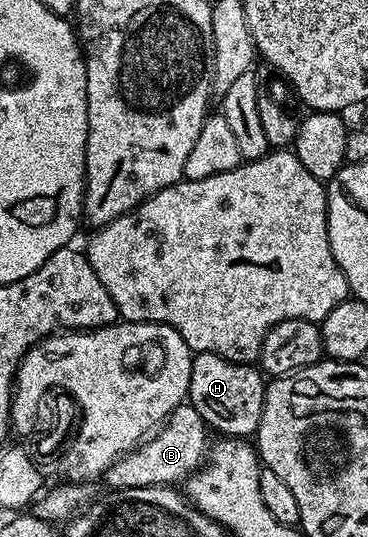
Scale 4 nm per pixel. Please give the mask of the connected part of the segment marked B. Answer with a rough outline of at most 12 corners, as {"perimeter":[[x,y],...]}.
{"perimeter":[[181,404],[103,473],[118,493],[180,485],[205,463],[205,420]]}

